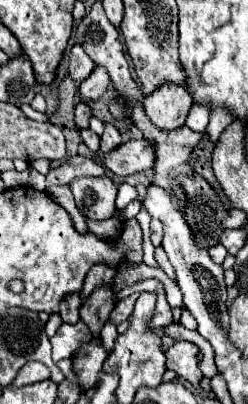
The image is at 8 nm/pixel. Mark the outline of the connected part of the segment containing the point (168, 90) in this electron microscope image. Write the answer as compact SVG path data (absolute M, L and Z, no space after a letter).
M163 85L159 91L151 93L143 101L149 121L163 131L173 131L185 125L185 117L191 105L191 95L177 85Z

